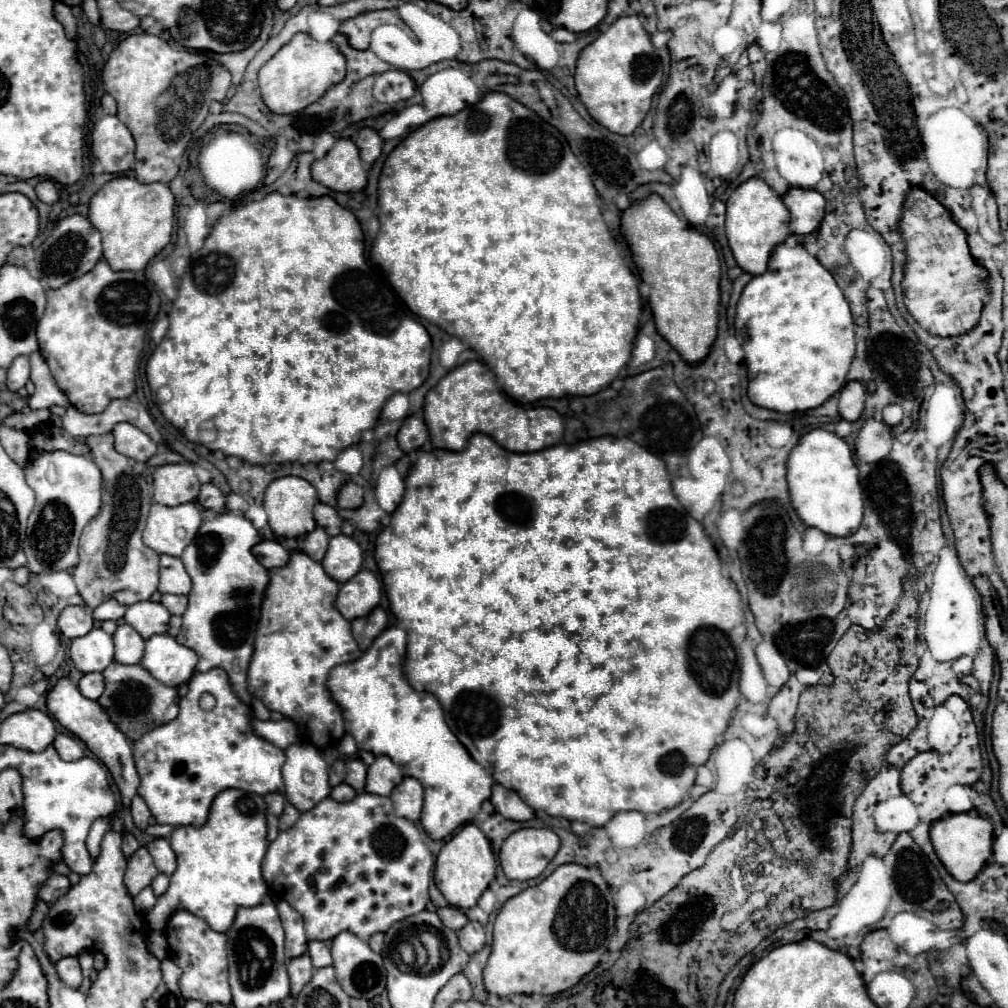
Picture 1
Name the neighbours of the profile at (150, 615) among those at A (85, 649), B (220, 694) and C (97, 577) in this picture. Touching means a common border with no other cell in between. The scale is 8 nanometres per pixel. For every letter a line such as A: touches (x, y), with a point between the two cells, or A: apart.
A: apart
B: apart
C: touches (137, 602)

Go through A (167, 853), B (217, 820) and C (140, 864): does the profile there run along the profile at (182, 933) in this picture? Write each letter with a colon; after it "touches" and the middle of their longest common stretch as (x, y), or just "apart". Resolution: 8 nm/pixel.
A: apart
B: touches (196, 916)
C: apart

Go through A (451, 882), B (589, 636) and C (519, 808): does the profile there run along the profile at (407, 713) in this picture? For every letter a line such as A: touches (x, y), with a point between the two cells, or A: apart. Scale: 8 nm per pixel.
A: touches (457, 829)
B: touches (444, 716)
C: touches (491, 790)

